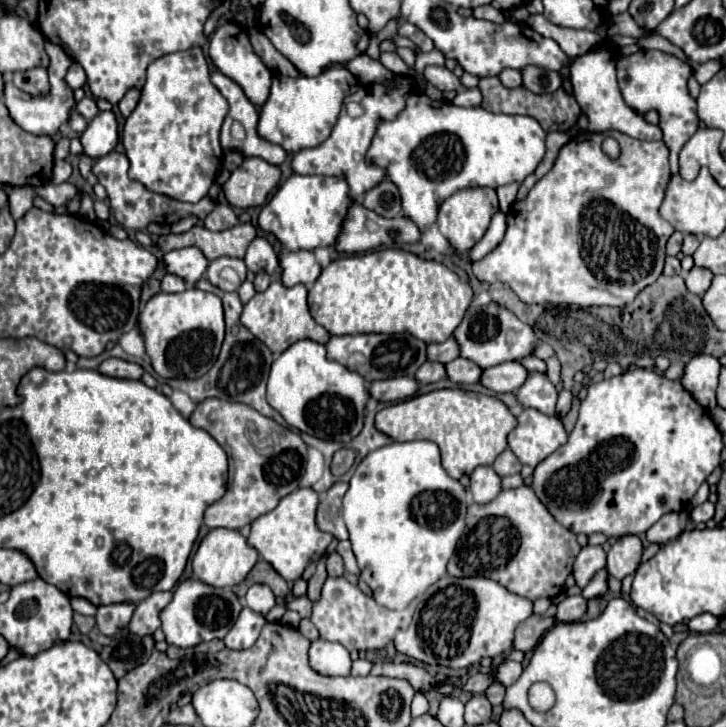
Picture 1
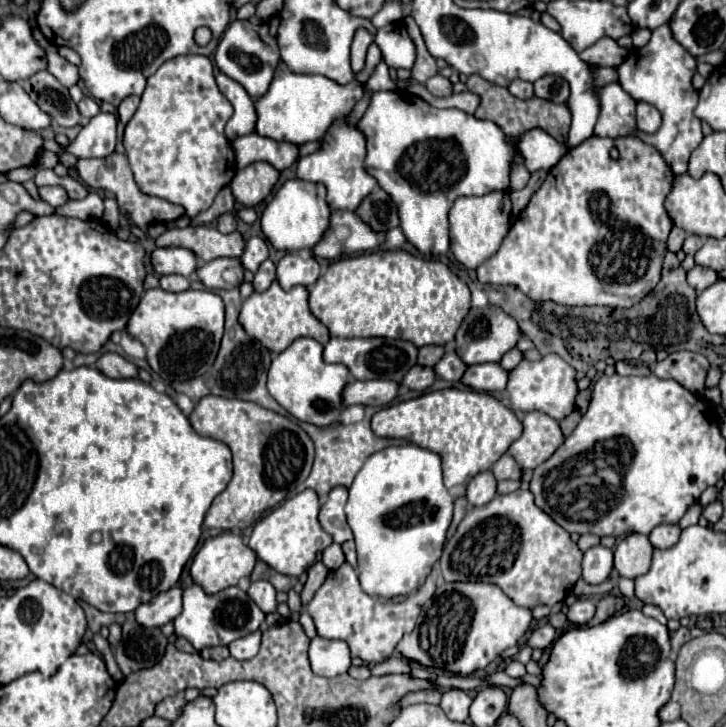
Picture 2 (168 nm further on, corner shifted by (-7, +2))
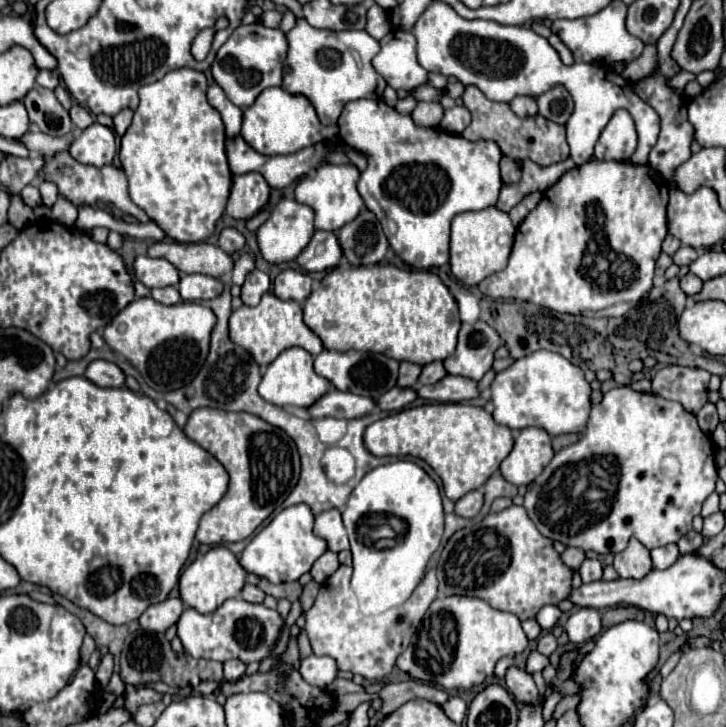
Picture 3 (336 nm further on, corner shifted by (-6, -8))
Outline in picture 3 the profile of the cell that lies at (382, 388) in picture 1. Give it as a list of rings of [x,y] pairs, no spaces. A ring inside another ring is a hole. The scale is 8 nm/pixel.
[[[330,388],[328,394],[324,394],[314,406],[308,408],[308,412],[314,418],[332,416],[332,418],[348,418],[350,420],[350,418],[366,416],[374,408],[376,408],[374,398],[366,398],[366,396],[358,396],[358,394],[342,394],[340,390]]]

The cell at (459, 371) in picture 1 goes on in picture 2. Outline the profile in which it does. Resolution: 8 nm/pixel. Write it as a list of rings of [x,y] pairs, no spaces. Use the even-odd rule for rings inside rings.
[[[447,352],[435,366],[435,374],[443,380],[459,380],[459,376],[463,376],[467,364],[463,364],[463,360],[459,360],[459,356],[455,352]]]

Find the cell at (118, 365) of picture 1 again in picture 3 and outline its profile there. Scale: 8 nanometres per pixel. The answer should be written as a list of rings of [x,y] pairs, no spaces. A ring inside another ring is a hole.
[[[94,360],[84,374],[90,382],[96,386],[106,386],[106,388],[122,388],[124,386],[124,372],[108,360]]]

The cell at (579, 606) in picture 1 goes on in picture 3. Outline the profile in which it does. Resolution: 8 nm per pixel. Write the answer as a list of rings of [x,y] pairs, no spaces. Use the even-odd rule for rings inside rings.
[[[576,608],[566,622],[568,638],[578,646],[590,638],[596,638],[602,630],[600,616],[602,612],[596,608]]]

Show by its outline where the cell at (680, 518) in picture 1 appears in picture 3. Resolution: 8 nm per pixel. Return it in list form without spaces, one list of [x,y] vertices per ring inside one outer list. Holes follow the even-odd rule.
[[[666,544],[666,546],[660,546],[660,548],[654,548],[650,550],[652,554],[652,562],[654,562],[654,568],[668,568],[676,562],[678,558],[678,546],[676,544]]]

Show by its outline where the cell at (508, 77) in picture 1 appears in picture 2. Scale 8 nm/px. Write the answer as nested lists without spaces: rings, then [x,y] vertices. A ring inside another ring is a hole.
[[[515,80],[515,82],[511,82],[509,92],[511,92],[515,98],[527,100],[527,98],[533,98],[533,84],[531,84],[531,82],[523,82],[523,80]]]

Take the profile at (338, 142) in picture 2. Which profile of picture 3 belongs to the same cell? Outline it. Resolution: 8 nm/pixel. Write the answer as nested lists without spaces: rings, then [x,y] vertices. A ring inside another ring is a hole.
[[[322,164],[314,170],[310,170],[304,178],[300,178],[300,182],[296,184],[294,196],[298,202],[308,204],[316,218],[314,218],[314,226],[318,230],[328,230],[328,232],[338,232],[346,222],[352,222],[358,212],[362,210],[364,202],[362,196],[358,194],[356,182],[360,178],[360,170],[354,164]]]

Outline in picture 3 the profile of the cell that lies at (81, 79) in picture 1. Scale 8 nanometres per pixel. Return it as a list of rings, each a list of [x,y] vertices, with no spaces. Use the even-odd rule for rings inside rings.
[[[40,70],[36,82],[38,82],[40,86],[44,86],[44,88],[54,90],[54,88],[58,86],[58,82],[60,82],[60,74],[58,74],[56,70]]]

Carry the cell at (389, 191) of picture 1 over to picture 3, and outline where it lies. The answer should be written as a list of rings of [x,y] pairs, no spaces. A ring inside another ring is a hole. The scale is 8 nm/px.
[[[366,208],[338,230],[338,240],[344,250],[344,258],[348,258],[352,266],[376,264],[390,248],[382,224]]]

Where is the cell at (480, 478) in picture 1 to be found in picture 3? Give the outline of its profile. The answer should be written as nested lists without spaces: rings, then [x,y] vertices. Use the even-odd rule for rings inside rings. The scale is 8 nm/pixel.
[[[472,490],[456,502],[454,512],[462,518],[474,518],[482,510],[482,504],[484,504],[484,494],[480,490]]]

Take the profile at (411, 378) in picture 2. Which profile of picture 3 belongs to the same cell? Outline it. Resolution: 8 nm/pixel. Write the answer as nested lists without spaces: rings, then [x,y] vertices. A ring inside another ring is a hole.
[[[394,386],[394,390],[388,390],[384,396],[378,398],[378,406],[382,410],[402,410],[404,406],[408,406],[410,402],[414,402],[418,398],[418,392],[414,388],[400,388]]]

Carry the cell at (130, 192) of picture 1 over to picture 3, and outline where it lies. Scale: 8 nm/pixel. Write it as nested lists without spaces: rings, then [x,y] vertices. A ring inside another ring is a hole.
[[[68,150],[56,154],[54,158],[48,158],[44,168],[42,168],[42,178],[50,180],[58,186],[60,194],[64,194],[72,204],[76,206],[84,206],[84,204],[96,204],[96,202],[104,202],[104,204],[114,204],[116,208],[120,208],[122,212],[134,216],[138,222],[150,222],[150,218],[146,216],[146,212],[142,208],[138,208],[128,194],[128,178],[124,174],[122,168],[114,168],[112,164],[96,168],[96,166],[88,166],[88,164],[80,164],[76,162]]]

